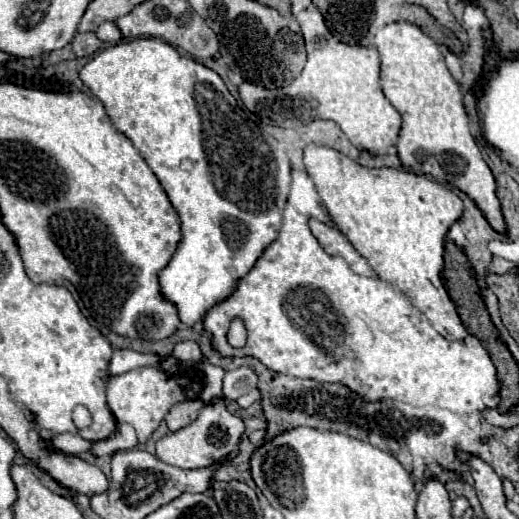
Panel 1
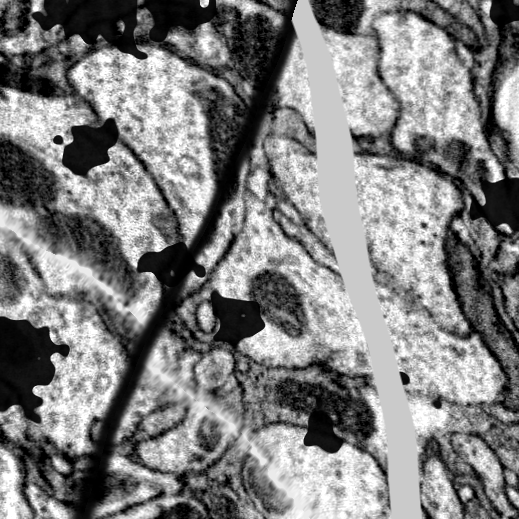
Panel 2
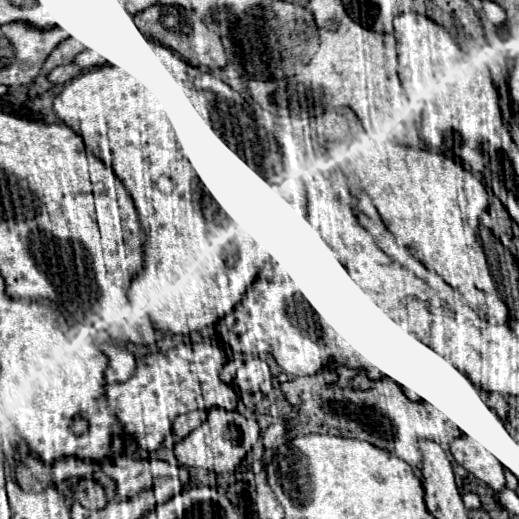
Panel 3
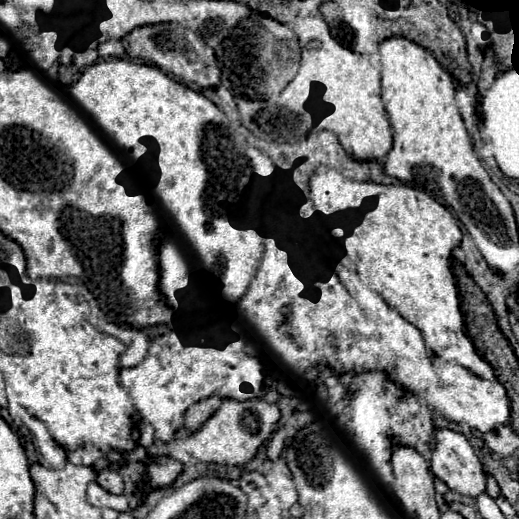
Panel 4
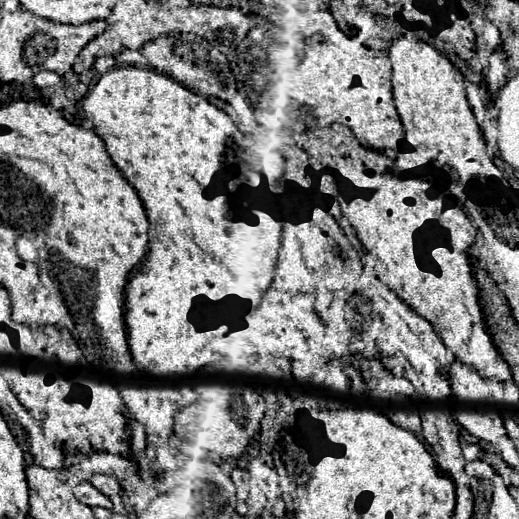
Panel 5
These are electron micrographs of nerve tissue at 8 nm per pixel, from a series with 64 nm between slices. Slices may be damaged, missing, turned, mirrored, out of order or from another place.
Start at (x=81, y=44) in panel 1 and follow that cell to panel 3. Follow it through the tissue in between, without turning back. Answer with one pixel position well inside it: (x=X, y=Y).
(x=61, y=75)

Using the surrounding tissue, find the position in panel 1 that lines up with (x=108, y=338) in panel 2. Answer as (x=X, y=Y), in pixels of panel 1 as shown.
(x=82, y=325)

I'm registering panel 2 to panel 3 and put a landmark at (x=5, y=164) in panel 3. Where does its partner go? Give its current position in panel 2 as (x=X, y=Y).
(x=15, y=142)

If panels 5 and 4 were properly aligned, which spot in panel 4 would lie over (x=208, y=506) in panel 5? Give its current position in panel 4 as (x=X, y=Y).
(x=219, y=517)

